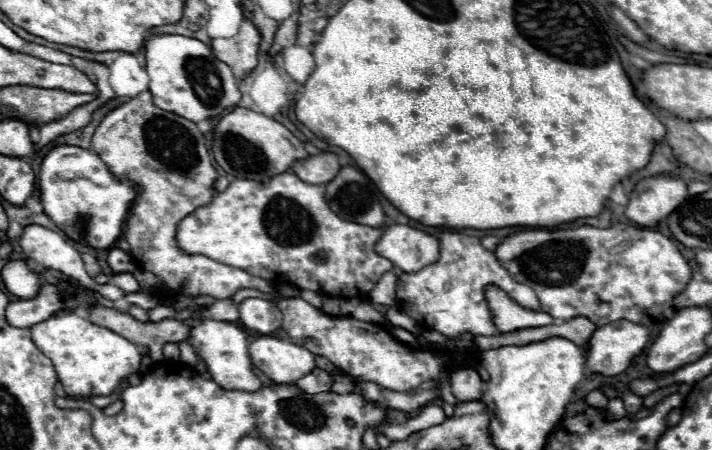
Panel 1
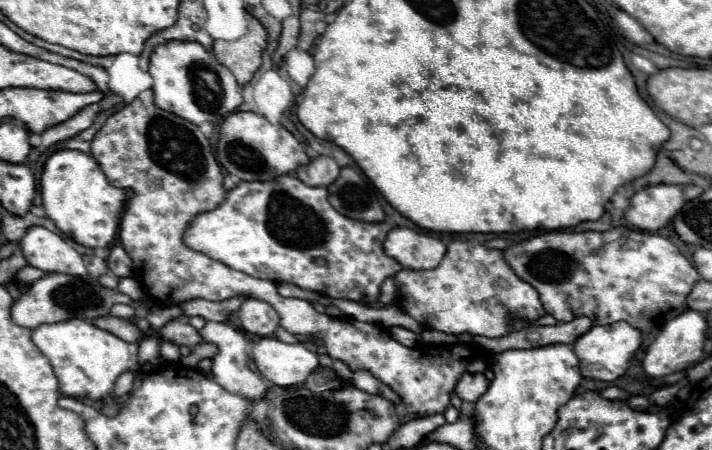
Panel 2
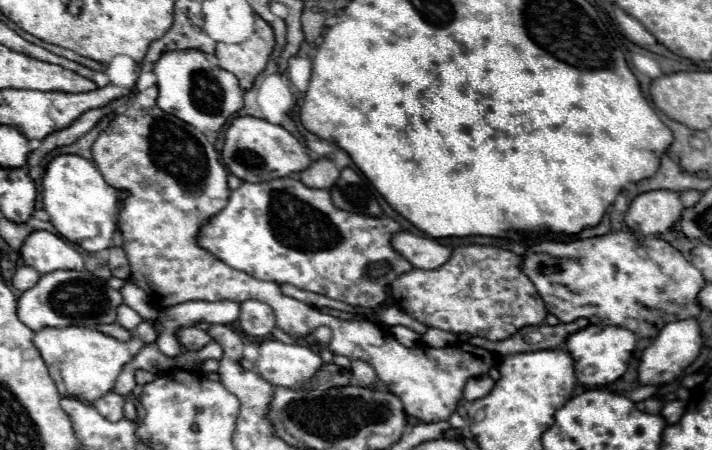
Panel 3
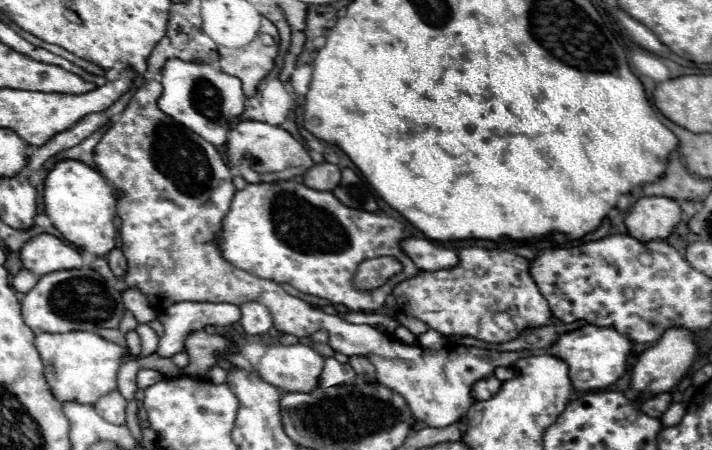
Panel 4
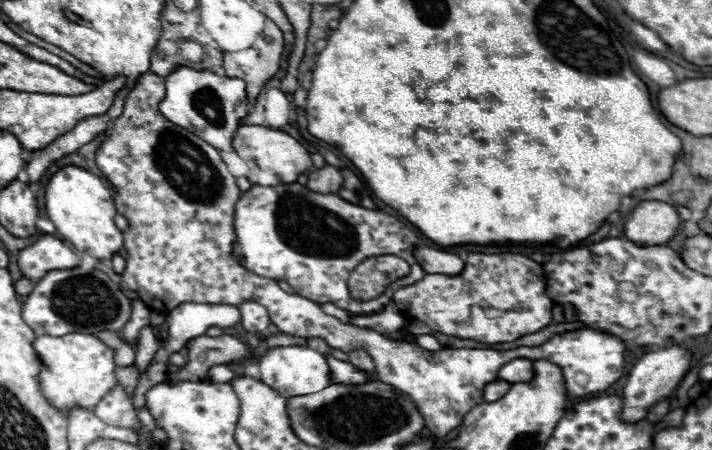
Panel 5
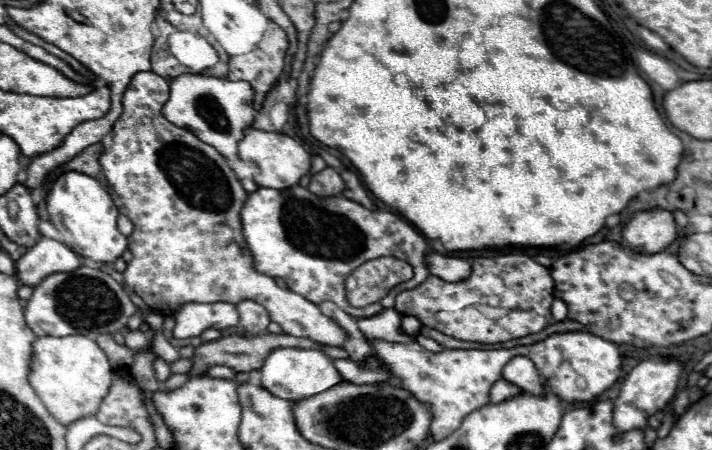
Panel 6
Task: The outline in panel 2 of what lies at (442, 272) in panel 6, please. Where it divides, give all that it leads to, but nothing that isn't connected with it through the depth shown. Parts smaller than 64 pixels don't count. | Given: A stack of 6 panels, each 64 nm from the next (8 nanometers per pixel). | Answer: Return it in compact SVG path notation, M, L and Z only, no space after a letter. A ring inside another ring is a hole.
M394 228L388 232L384 250L404 268L426 270L440 264L446 252L446 244L436 236L428 236L424 232L416 232L410 228Z

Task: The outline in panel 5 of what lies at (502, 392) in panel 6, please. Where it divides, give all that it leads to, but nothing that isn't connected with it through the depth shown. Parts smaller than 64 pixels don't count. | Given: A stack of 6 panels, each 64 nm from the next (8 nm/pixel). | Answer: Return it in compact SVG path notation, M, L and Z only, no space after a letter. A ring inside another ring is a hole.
M494 380L484 388L484 400L496 402L496 400L500 400L500 396L508 394L508 388L512 388L512 386L506 380Z

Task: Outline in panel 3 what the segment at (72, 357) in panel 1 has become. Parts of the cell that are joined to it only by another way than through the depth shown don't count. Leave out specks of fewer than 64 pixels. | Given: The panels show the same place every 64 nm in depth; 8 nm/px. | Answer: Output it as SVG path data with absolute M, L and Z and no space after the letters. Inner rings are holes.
M68 326L68 328L44 328L34 336L34 344L40 350L48 372L62 398L76 398L82 402L94 402L108 394L126 362L130 362L140 350L142 340L132 336L128 342L118 342L98 330Z

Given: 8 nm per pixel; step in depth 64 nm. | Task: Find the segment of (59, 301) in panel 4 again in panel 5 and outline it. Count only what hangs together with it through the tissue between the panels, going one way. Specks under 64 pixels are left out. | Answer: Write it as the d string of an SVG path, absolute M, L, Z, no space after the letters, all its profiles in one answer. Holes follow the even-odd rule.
M72 268L48 272L34 284L34 290L24 300L22 318L36 336L64 336L70 332L98 334L102 330L118 332L132 314L132 302L124 296L120 286L108 274L96 268Z

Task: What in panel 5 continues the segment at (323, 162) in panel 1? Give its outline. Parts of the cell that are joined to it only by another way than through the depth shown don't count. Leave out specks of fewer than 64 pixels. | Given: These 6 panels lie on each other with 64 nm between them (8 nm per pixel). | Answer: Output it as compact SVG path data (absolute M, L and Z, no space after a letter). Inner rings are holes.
M324 166L320 170L312 170L308 174L308 184L306 184L312 192L320 192L320 194L332 194L338 192L342 186L342 176L340 170L334 166Z

